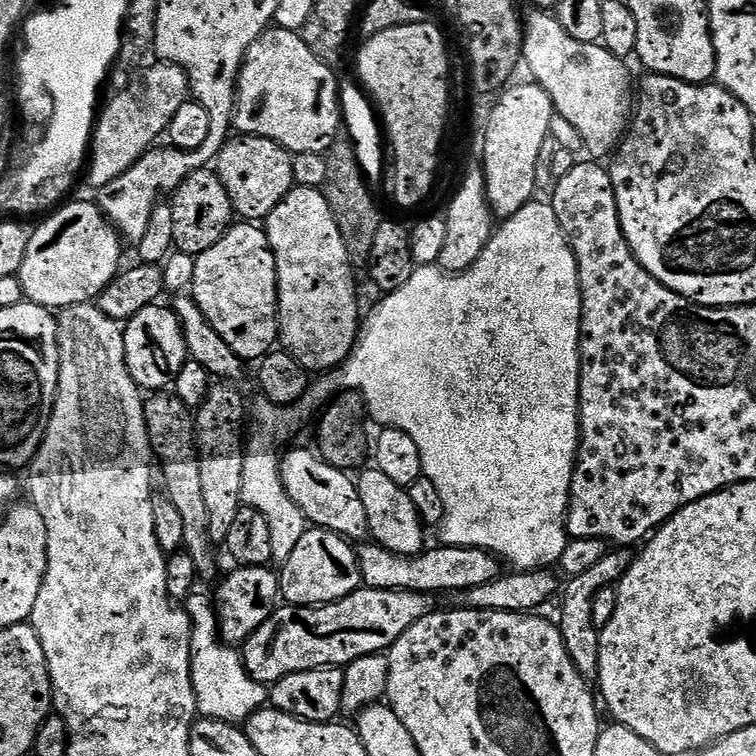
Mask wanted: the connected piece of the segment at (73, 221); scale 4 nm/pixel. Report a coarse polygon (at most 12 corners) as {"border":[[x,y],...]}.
{"border":[[88,200],[31,229],[18,273],[49,310],[95,301],[122,237]]}

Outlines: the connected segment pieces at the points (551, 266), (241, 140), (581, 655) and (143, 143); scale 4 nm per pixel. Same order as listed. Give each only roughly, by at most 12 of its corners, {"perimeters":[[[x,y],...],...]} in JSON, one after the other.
{"perimeters":[[[551,203],[418,266],[296,402],[255,393],[241,503],[308,529],[282,451],[357,388],[444,544],[559,565],[582,298]],[[270,138],[224,141],[214,171],[241,221],[267,221],[296,184]],[[611,549],[571,577],[560,596],[558,627],[575,668],[599,677],[600,633],[591,600],[617,585],[633,559]],[[163,62],[99,109],[86,164],[93,189],[126,174],[190,100]]]}

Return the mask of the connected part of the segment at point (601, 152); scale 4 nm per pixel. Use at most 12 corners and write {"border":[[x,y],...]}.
{"border":[[525,11],[523,63],[583,151],[611,157],[634,80],[603,43]]}

